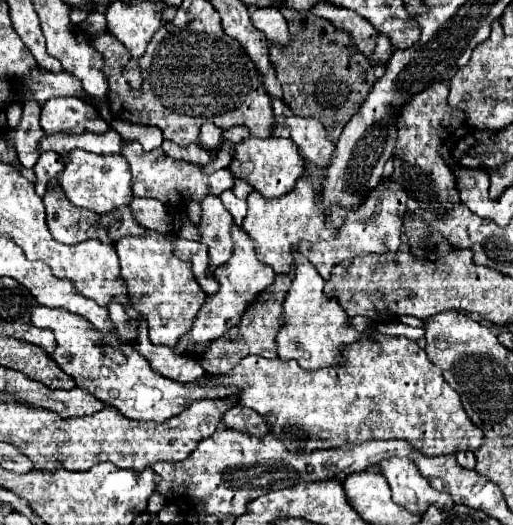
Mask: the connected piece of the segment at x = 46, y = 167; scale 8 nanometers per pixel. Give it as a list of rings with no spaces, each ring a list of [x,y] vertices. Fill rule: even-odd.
[[[44,151],[44,153],[40,153],[38,163],[34,165],[34,171],[36,171],[36,177],[38,177],[36,193],[40,195],[40,197],[46,195],[46,183],[48,183],[48,179],[56,177],[58,171],[62,171],[62,167],[64,167],[64,157],[62,157],[62,155],[60,155],[60,159],[58,159],[58,153],[54,153],[54,151]]]

